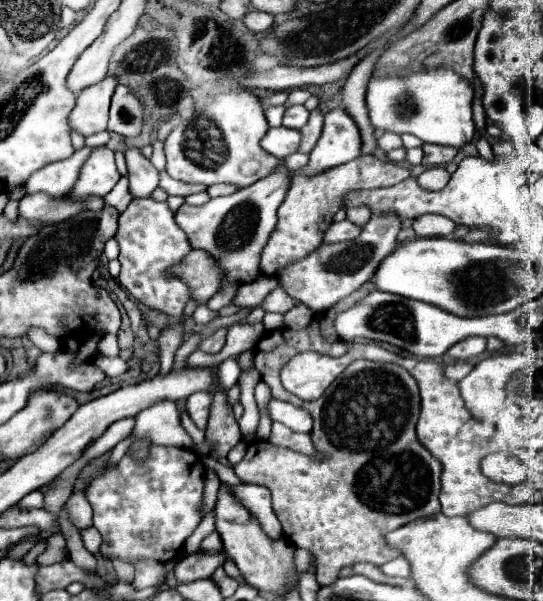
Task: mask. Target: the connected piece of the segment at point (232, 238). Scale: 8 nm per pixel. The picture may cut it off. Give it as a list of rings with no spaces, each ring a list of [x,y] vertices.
[[[280,162],[280,166],[272,170],[272,174],[252,186],[240,188],[240,192],[212,198],[204,206],[180,206],[180,210],[176,212],[176,224],[186,232],[192,248],[204,248],[216,258],[226,274],[224,282],[246,284],[258,278],[260,252],[276,226],[276,210],[284,202],[288,188],[290,170],[286,168],[286,162]]]

